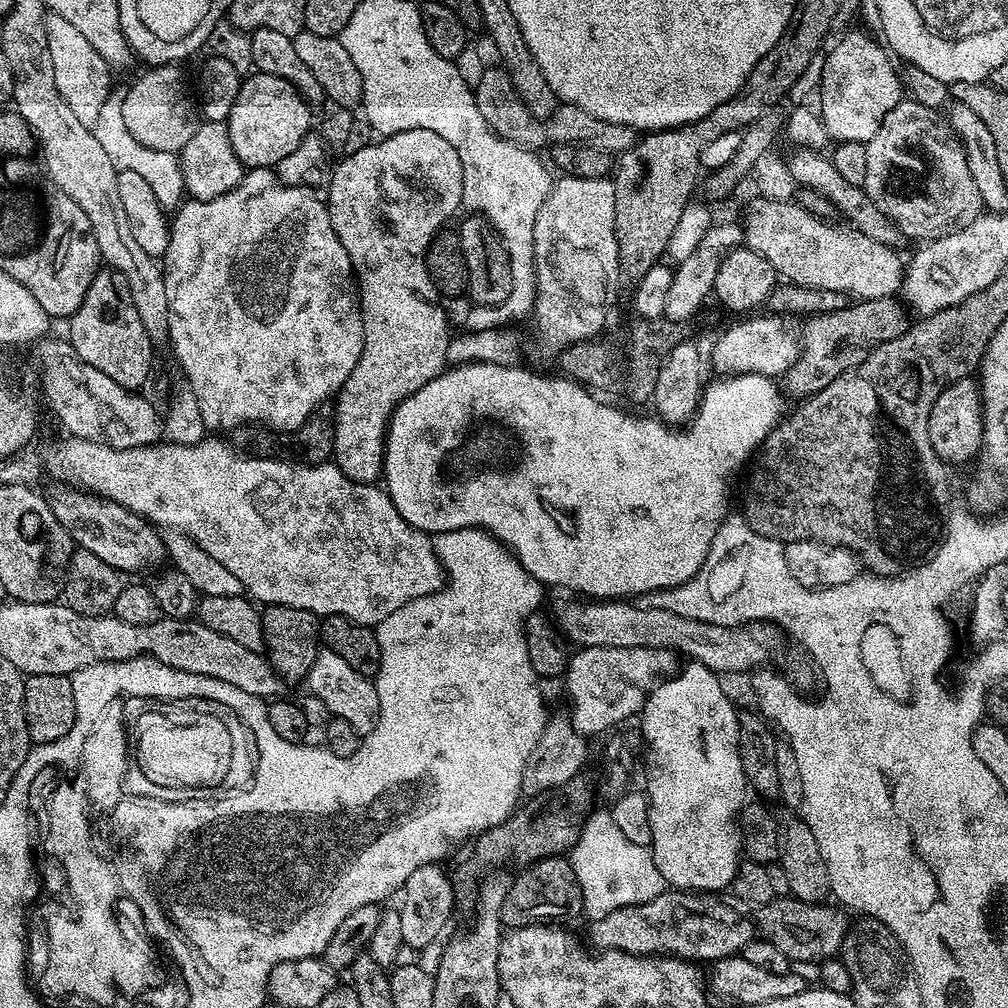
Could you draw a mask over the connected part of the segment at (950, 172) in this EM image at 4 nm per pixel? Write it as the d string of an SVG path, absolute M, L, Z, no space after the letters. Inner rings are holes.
M901 99L900 103L882 118L882 126L878 126L878 134L870 138L866 144L866 178L863 182L864 193L867 194L890 218L901 237L908 236L915 242L937 240L940 236L948 236L959 228L965 228L974 218L980 215L982 205L978 186L974 186L974 178L970 178L970 170L966 166L966 158L960 147L960 141L950 134L947 123L942 122L924 104L916 100Z

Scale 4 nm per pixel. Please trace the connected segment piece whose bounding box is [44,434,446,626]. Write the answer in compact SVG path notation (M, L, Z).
M69 434L65 435L64 438L65 440L58 441L53 448L48 449L44 454L44 468L56 479L56 482L64 486L75 486L81 490L87 490L93 496L102 496L105 500L118 502L134 514L147 518L153 525L165 524L163 526L165 529L185 532L190 538L194 538L194 542L198 542L198 546L202 546L202 550L206 550L206 554L210 554L210 558L214 558L214 562L222 562L222 566L226 566L226 570L230 570L230 574L235 574L238 577L238 582L242 582L245 593L261 605L294 606L298 610L310 610L321 618L345 616L359 624L375 626L381 624L386 618L390 618L390 614L394 614L394 610L406 606L406 602L410 602L414 598L422 598L426 594L434 594L446 583L446 573L436 553L433 537L427 532L410 526L406 522L406 518L402 518L402 514L398 514L394 502L383 487L372 482L352 480L346 474L342 474L342 470L336 467L335 463L298 464L288 458L280 460L281 458L238 454L237 449L224 438L205 438L197 444L159 442L132 449L112 449L109 445L84 441L82 438Z

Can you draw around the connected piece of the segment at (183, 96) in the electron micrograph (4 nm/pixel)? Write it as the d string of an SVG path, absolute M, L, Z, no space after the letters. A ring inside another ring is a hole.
M179 63L174 64L157 64L149 67L149 72L144 72L136 81L128 84L129 94L122 104L123 120L126 121L127 129L130 130L131 137L136 142L140 142L142 146L150 147L151 150L168 151L180 153L186 146L186 142L190 142L190 138L194 138L194 130L198 123L198 104L188 93L188 80L184 77L184 72Z

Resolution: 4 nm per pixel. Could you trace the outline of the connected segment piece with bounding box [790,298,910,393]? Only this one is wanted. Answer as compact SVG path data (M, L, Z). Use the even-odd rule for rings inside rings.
M899 299L862 300L849 303L834 312L822 312L809 315L804 332L799 337L802 349L793 362L791 375L808 376L806 384L809 393L818 392L836 376L856 368L885 340L898 338L910 327L909 313ZM852 304L852 305L851 305ZM905 312L905 313L904 313Z

